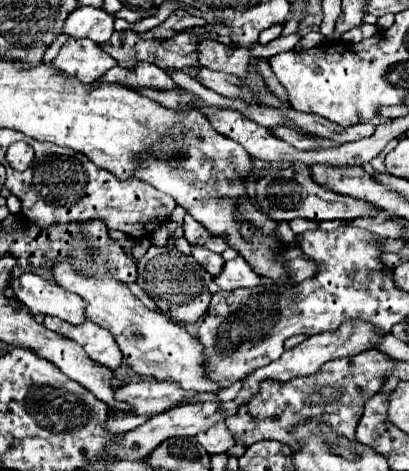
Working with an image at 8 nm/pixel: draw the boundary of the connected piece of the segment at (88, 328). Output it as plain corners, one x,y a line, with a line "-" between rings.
46,315
44,325
50,331
60,333
60,335
76,341
78,345
82,345
90,359
102,363
104,367
108,367
112,371
122,361
122,351
116,345
114,337
106,329
98,327
96,323
92,323
90,319
86,319
86,323
82,323
82,325
72,325
72,323
66,323
62,319
54,319
54,317

